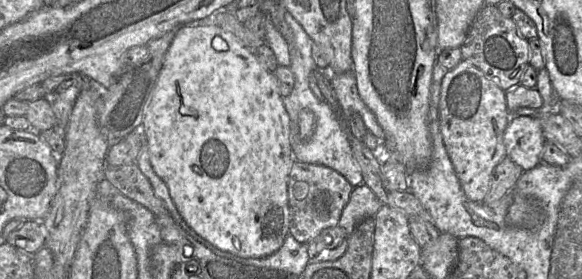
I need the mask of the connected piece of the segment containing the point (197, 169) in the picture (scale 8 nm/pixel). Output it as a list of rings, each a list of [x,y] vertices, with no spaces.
[[[215,24],[179,27],[164,55],[157,80],[145,107],[140,130],[145,138],[153,171],[167,185],[171,199],[183,220],[199,236],[220,250],[239,258],[269,256],[283,245],[289,233],[288,178],[295,161],[291,148],[291,122],[274,73],[269,72],[235,35]]]

